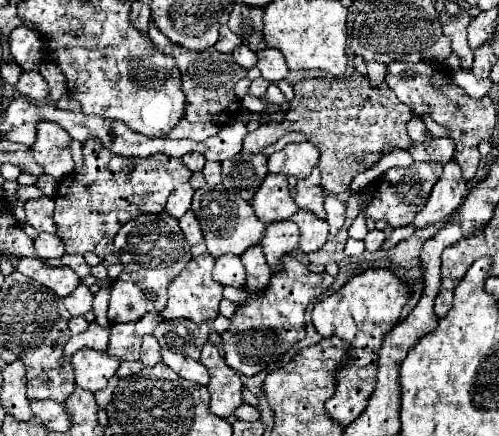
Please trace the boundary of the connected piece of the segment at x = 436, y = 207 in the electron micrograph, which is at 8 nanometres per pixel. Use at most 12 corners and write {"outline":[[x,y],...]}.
{"outline":[[447,161],[425,209],[421,229],[449,217],[467,185],[461,167]]}

